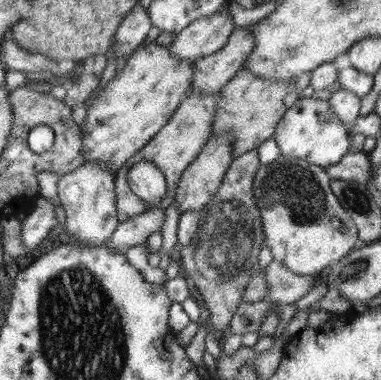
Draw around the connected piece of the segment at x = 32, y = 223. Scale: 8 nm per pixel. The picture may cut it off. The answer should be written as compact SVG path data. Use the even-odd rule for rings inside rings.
M40 196L35 208L26 213L21 224L21 240L27 251L35 250L52 229L61 227L55 215L56 206L59 205L52 204Z

